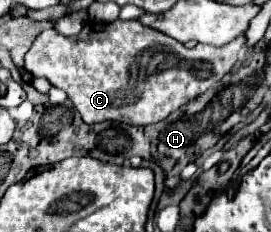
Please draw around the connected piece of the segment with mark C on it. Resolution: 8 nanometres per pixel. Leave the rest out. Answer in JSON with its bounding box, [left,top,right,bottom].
[26,21,246,125]

